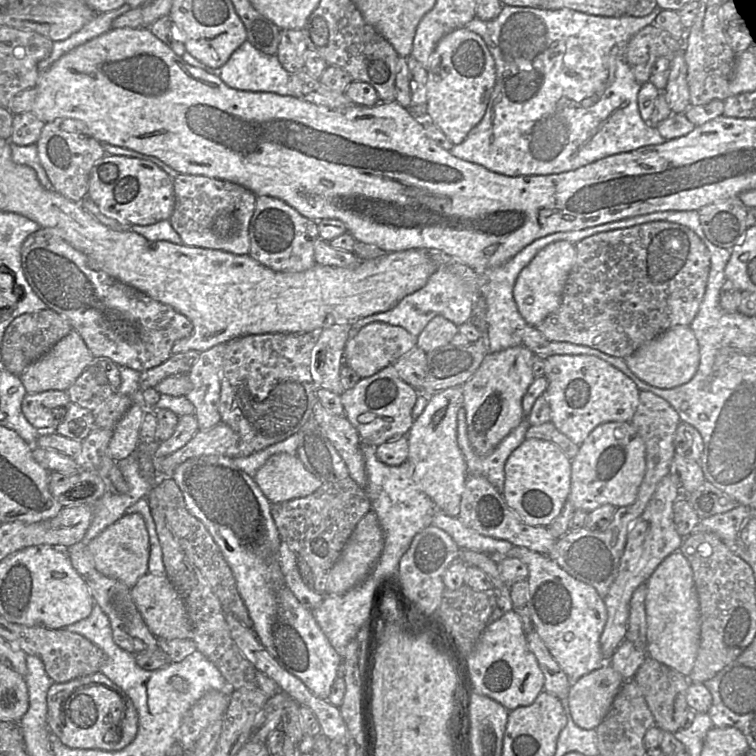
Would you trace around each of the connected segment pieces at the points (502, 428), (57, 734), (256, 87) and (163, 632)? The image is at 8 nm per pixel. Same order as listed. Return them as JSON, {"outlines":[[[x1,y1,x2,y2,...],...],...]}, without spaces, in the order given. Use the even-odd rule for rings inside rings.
{"outlines":[[[523,344,489,352,472,377,462,385,467,435,476,454,489,454,523,420,522,398,535,379,533,355]],[[102,672,53,683,47,693,47,725,53,738,78,749,119,751,138,731,138,713,130,697]],[[245,41,237,48,229,60,219,68,210,68,204,65,188,52,185,52,180,57,187,64,217,76,232,89,250,92,270,92,281,96,291,96,289,88,290,74,281,66,276,55,264,54,253,47,248,41]],[[146,573,131,588,131,595,145,624,156,638,192,639,193,629,184,600,166,576]]]}

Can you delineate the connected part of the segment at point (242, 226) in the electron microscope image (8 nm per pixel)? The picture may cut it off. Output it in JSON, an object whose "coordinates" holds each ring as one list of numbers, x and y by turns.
{"coordinates":[[179,174,174,179,175,206,169,219,183,244,249,254,249,225,257,196,248,188,204,175]]}

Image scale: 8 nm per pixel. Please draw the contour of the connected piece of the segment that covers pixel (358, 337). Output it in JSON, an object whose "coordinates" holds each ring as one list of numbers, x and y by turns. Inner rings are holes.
{"coordinates":[[374,322,364,326,348,339,343,351,343,363,354,370,360,378,376,374,417,345,417,338,399,326]]}

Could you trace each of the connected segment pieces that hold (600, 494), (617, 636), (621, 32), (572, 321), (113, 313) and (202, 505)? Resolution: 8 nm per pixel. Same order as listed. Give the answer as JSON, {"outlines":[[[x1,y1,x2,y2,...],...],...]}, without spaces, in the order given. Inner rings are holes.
{"outlines":[[[605,422,591,431,571,461,568,501,588,513,605,504,616,508,629,506,637,498,645,471,645,445,632,423]],[[668,473,659,482,643,513,628,530,617,575,604,598,607,621,600,637,600,647,605,662,609,662,616,649,626,639,633,592,638,586,646,584,658,565,672,552,679,550,682,545,684,537,678,534,673,521,673,504,677,497,679,497,679,490]],[[503,5,500,14,493,20,482,21,475,16,465,28,480,35,486,43,495,62,496,83,483,118,468,133,462,143,453,145,450,153,459,159,481,165,487,170,506,176,549,175,575,170,605,157,630,152,640,147,657,145,688,134,694,127,684,114,671,114,659,123,656,128,649,127,641,119,637,103,637,94,641,84,635,80,625,60,626,47,631,37,644,27,652,24,660,11,662,10,655,8,650,14,643,17,605,17,590,15,567,8,547,10,540,7]],[[650,222,586,237,575,245,575,262,558,308,536,329,548,342,588,346,625,359,644,343,676,325,688,325,701,303,710,256,688,228]],[[40,228,25,239,21,248,21,264,35,294,47,308,70,323,95,359,108,358,118,366,143,372,166,361,175,342,192,332,192,323,185,315,116,280,104,271,92,268,87,257,52,228]],[[225,455,190,458,177,466,171,478,182,492,186,509,203,523,231,568,238,592,252,620,251,628,261,644,282,668,300,679,314,695,327,699,337,677,341,656,316,622,312,609,302,605,285,582,279,563,281,536,271,515,271,504,255,479]]]}

